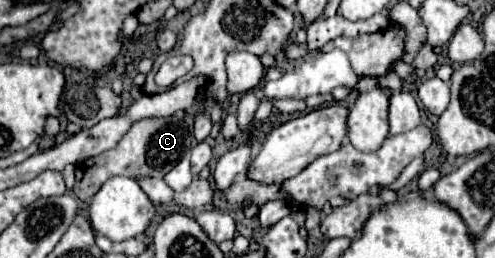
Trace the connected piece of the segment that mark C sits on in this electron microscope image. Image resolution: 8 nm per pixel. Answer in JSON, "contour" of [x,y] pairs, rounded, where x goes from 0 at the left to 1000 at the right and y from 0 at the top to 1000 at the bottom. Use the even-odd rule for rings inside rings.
{"contour":[[[366,450],[341,457],[289,457],[257,504],[257,519],[236,550],[228,581],[216,581],[192,612],[180,612],[156,643],[156,705],[147,744],[160,775],[184,783],[184,767],[200,744],[200,721],[228,682],[261,682],[261,690],[329,690],[329,674],[345,667],[354,636],[382,589],[386,519]]]}

